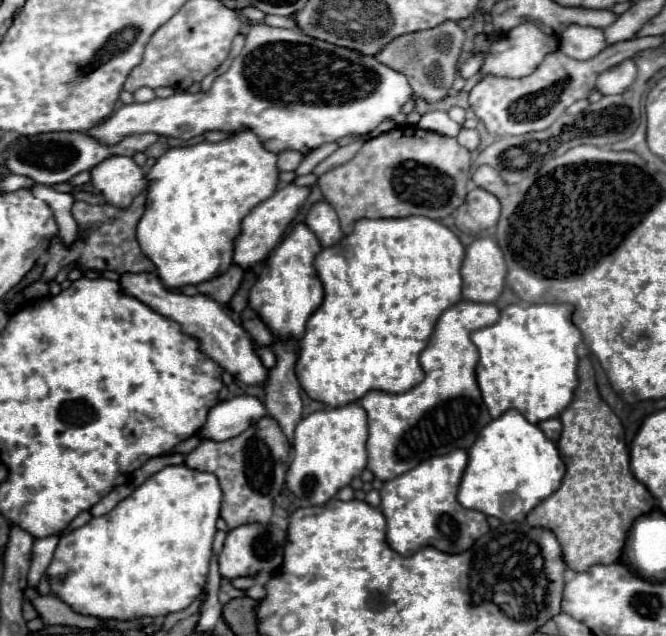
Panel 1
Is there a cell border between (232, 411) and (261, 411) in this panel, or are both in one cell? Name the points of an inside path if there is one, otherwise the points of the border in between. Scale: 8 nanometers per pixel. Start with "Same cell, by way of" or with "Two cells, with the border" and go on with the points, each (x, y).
Same cell, by way of (246, 410)

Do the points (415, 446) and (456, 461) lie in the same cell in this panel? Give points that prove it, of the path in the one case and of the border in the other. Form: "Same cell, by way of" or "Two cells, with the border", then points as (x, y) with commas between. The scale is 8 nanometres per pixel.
Two cells, with the border (381, 484), (407, 473), (409, 470), (416, 468), (416, 465), (419, 465), (422, 461), (427, 461), (430, 457), (445, 455), (458, 449), (467, 451)

